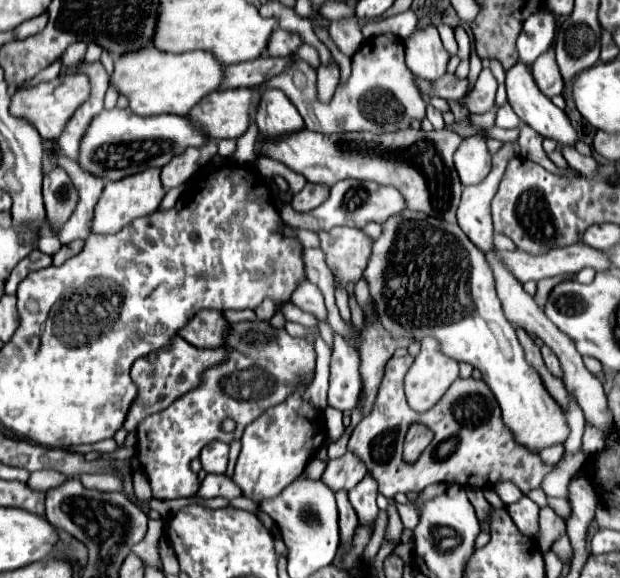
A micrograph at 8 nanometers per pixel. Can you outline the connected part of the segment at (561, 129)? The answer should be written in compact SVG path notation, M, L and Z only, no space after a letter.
M517 62L511 70L507 70L505 86L507 86L507 100L513 112L521 118L521 122L537 130L543 138L553 138L559 146L573 146L573 148L577 146L577 130L573 128L569 116L561 108L557 108L547 96L543 96L543 92L535 86L531 72L521 62Z

